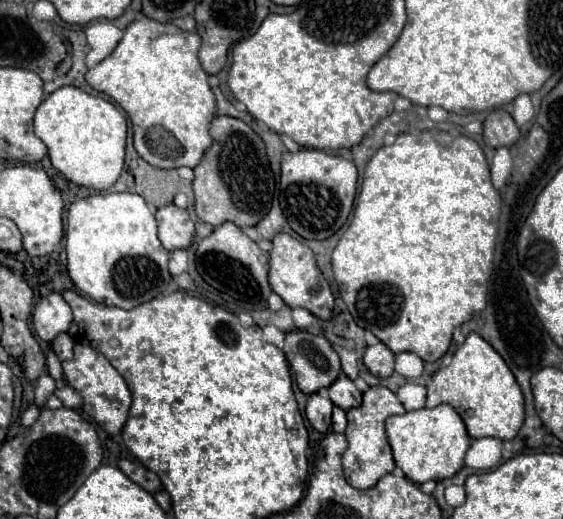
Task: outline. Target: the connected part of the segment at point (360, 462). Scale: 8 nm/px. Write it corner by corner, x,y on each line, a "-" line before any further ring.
374,386
362,396
362,404
356,408
350,408
346,412
348,416
348,428
346,428
346,440
348,448
342,456
344,464
344,476
348,484
360,490
368,490
376,486
376,482
394,470
394,458
392,458
392,448
388,444
386,432
384,432
384,420
394,414
404,414
404,406
396,398
396,394
384,386

